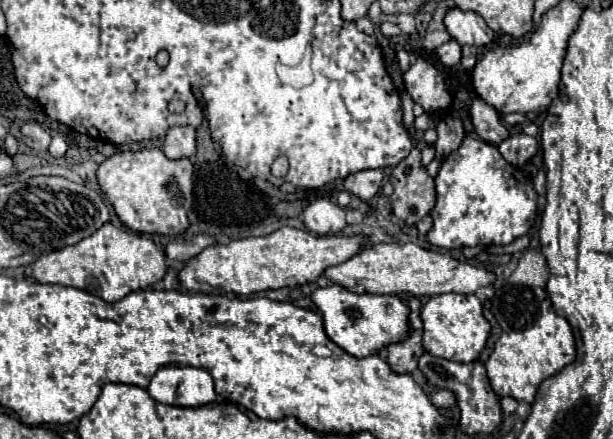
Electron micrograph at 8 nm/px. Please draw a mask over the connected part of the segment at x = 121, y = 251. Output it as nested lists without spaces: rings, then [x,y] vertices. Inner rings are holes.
[[[104,223],[98,231],[94,231],[90,237],[84,237],[80,243],[40,255],[32,265],[32,277],[38,283],[76,287],[102,297],[108,303],[114,303],[130,291],[140,291],[160,281],[166,273],[164,259],[164,249],[158,247],[152,239],[128,229],[118,229],[112,223]]]

